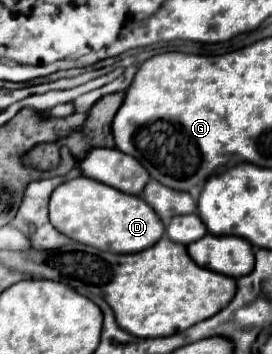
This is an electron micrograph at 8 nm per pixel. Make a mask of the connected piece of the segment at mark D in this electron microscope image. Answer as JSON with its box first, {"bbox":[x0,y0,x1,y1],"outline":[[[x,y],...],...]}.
{"bbox":[50,177,164,253],"outline":[[[88,177],[70,179],[54,189],[50,197],[50,223],[70,239],[108,253],[138,253],[158,243],[164,235],[164,223],[144,199]]]}

